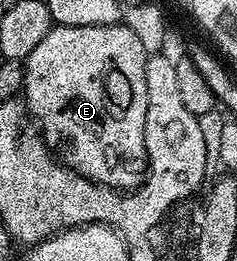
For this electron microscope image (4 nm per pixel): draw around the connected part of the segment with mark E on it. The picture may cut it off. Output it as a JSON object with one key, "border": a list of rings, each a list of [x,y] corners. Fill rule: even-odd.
{"border":[[[123,24],[113,26],[55,26],[51,25],[48,36],[32,48],[32,52],[24,60],[22,71],[21,93],[24,95],[27,111],[36,123],[43,142],[62,165],[72,168],[80,176],[90,178],[93,182],[99,182],[101,186],[107,186],[113,190],[134,190],[142,184],[146,176],[148,163],[146,160],[146,141],[144,140],[144,124],[148,112],[148,84],[146,83],[146,59],[148,53],[140,42],[139,37]]]}

